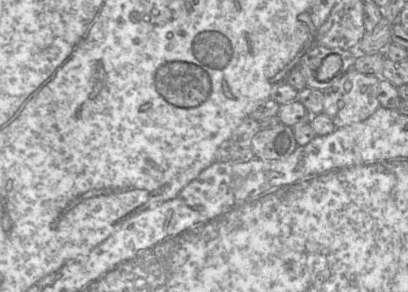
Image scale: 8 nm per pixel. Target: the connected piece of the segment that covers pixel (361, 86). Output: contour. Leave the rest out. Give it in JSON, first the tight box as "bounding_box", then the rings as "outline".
{"bounding_box":[322,69,380,128],"outline":[[[350,69],[329,88],[322,90],[322,113],[328,116],[336,128],[342,128],[369,118],[379,107],[378,87],[380,76],[368,76]]]}

